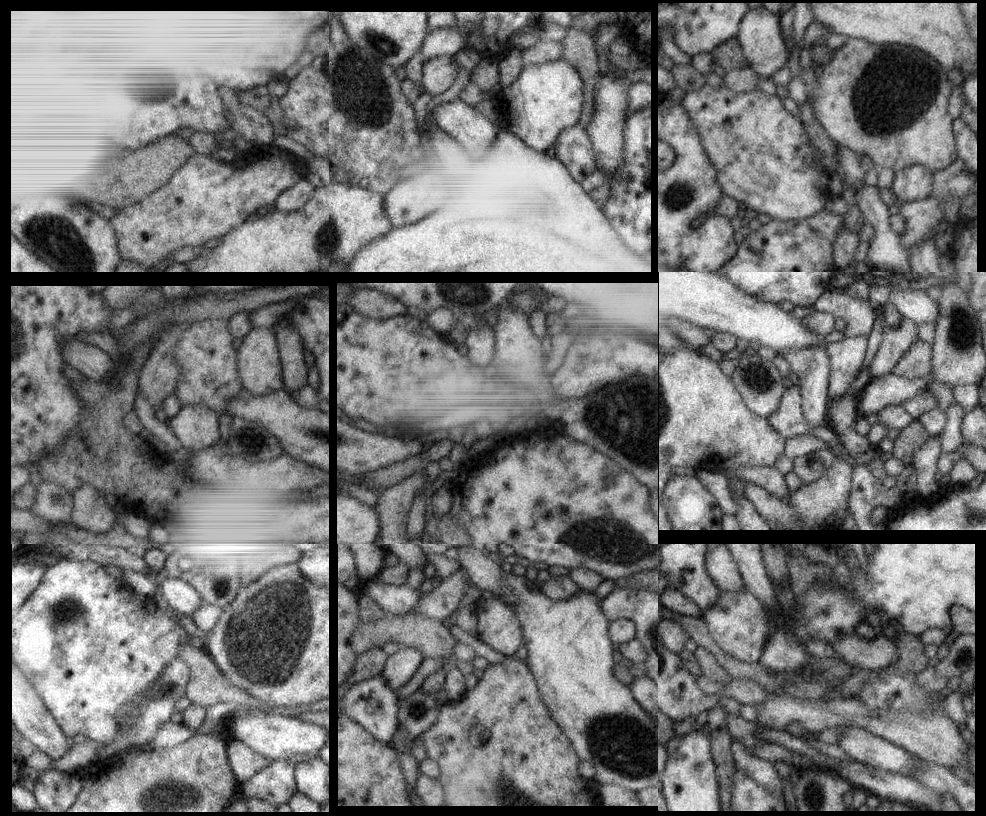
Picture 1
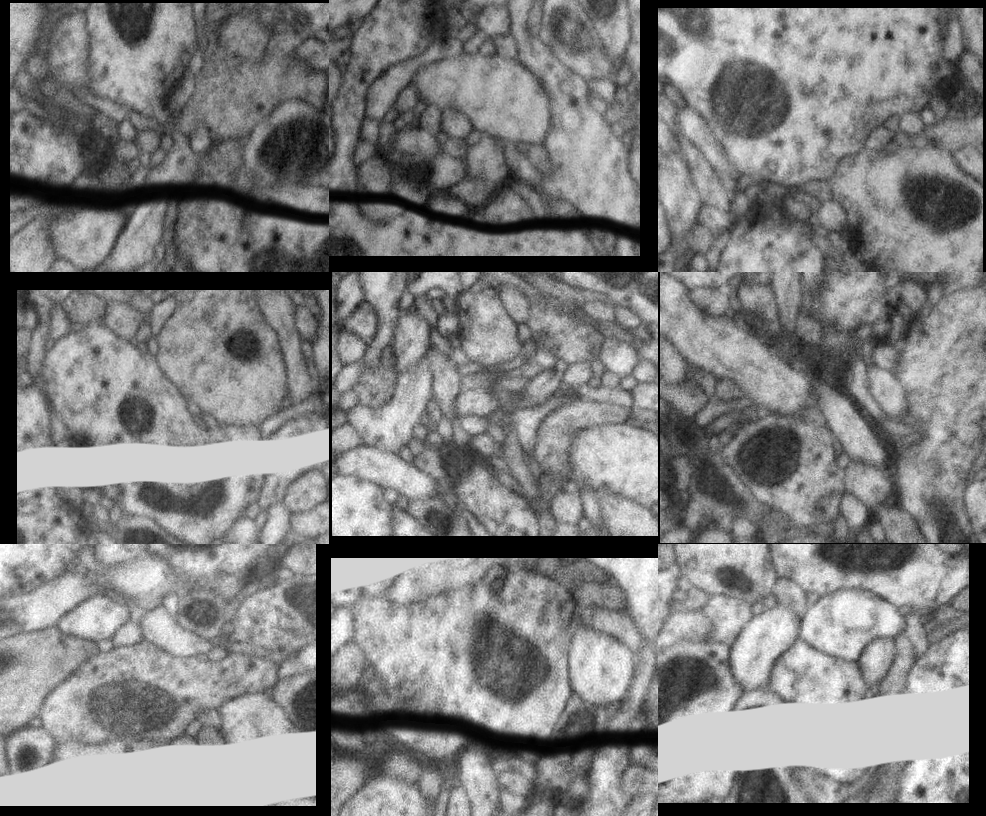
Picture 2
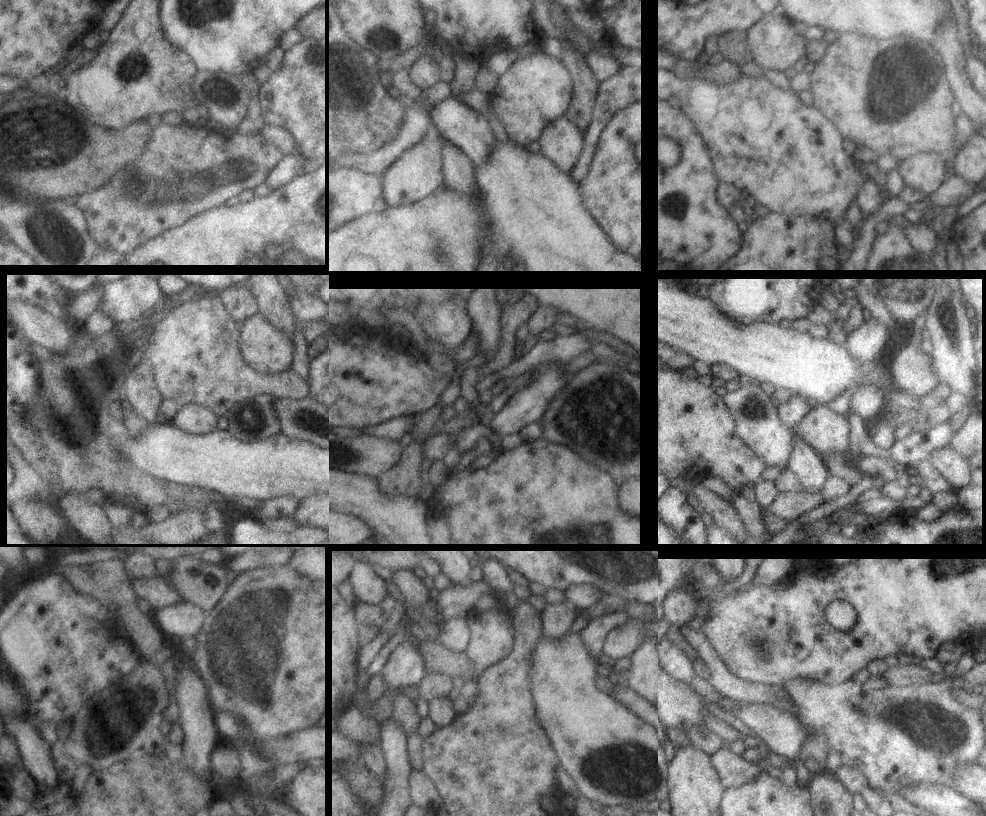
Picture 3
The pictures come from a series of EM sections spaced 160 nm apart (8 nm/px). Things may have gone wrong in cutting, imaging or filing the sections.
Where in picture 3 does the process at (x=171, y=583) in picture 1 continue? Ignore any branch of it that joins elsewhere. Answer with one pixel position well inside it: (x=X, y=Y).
(x=183, y=619)

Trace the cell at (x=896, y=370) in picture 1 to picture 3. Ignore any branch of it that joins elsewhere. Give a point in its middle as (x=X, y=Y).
(x=912, y=371)

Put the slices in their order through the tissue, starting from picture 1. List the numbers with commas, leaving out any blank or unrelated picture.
1, 3, 2

